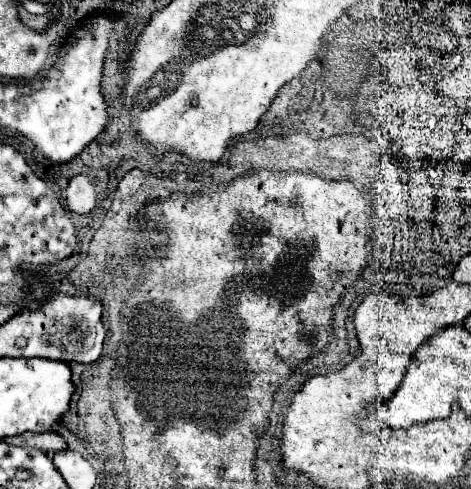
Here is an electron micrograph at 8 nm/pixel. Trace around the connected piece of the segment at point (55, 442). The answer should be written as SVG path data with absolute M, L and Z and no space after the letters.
M44 432L44 434L20 434L14 438L6 438L6 444L12 446L26 446L26 448L40 448L44 454L52 456L56 452L62 452L68 448L66 440L56 432Z

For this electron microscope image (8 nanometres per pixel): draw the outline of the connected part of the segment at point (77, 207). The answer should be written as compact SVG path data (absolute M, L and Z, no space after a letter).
M74 176L66 188L66 206L74 214L88 214L94 208L94 186L88 176Z

